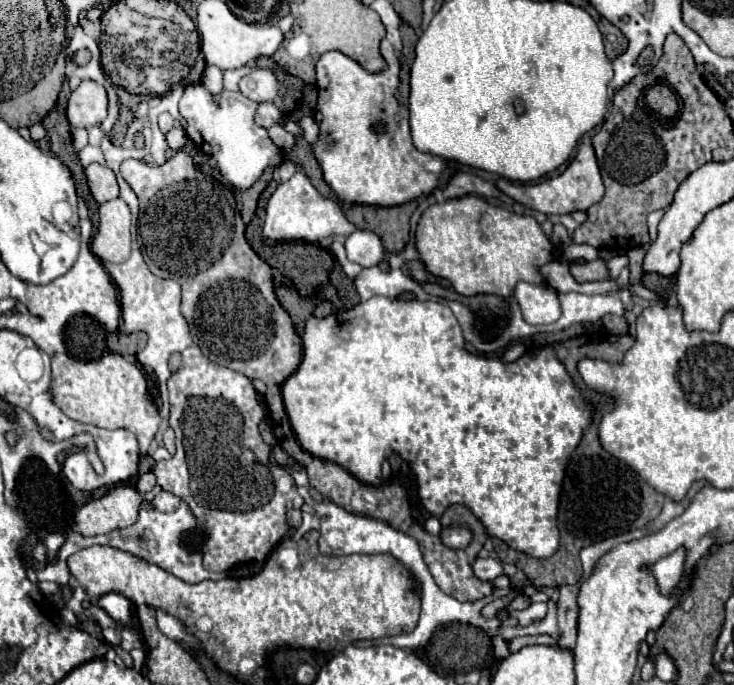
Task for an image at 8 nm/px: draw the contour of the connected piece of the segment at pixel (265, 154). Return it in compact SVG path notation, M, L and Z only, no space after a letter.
M186 86L180 100L180 114L186 118L188 138L218 164L220 174L238 190L248 190L268 166L282 162L282 150L270 140L268 132L254 122L258 104L240 96L240 92L224 92L220 102L214 104L212 96L206 94L204 86Z

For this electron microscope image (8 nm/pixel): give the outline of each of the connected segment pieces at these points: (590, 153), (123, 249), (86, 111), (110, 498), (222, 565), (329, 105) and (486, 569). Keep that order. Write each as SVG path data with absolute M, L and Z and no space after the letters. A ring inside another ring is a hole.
M582 144L578 154L574 156L574 160L570 162L570 166L558 176L558 178L550 178L550 180L542 180L538 184L514 184L510 180L500 178L496 182L496 186L510 196L512 200L536 210L536 212L544 212L544 214L572 214L576 210L586 212L592 204L600 202L604 196L604 184L602 184L602 176L600 176L600 168L596 164L596 156L594 156L594 148L588 144Z
M122 198L108 200L98 208L98 232L90 250L102 262L124 262L132 253L132 214Z
M82 80L82 84L70 94L68 120L72 128L92 128L106 118L108 98L100 84Z
M132 486L114 488L98 500L84 504L76 516L72 530L80 536L108 534L116 528L128 528L136 522L142 494Z
M190 346L182 352L182 366L176 374L172 374L172 378L168 380L168 392L170 392L170 428L176 432L176 454L170 458L170 460L160 460L154 464L152 472L156 476L156 482L162 490L166 492L172 492L176 494L178 498L182 498L194 512L196 520L200 520L200 526L204 528L206 532L206 542L204 542L204 568L208 568L210 572L224 572L228 568L232 568L234 564L240 564L240 562L250 562L250 560L256 560L256 562L262 562L278 544L280 540L288 534L288 524L286 524L286 512L290 508L302 508L304 500L300 498L298 490L296 490L296 484L292 480L292 476L278 464L270 462L270 446L262 440L260 432L258 432L258 424L262 422L264 418L264 408L258 400L258 394L252 386L252 382L246 378L246 376L240 376L238 372L232 372L230 368L224 368L224 366L218 366L218 364L212 364L202 352L200 348L196 346Z
M382 40L382 56L388 68L380 74L366 72L358 62L342 52L326 52L316 62L318 80L318 110L322 112L320 128L334 138L332 146L312 146L314 156L322 168L324 180L346 204L366 206L400 206L430 194L438 186L438 176L428 172L426 162L434 160L432 154L418 152L410 138L408 108L398 104L394 90L398 88L400 62L392 44ZM384 122L386 132L376 134L374 124Z
M478 558L478 560L474 562L472 570L474 570L474 576L476 576L476 578L488 580L488 582L492 582L496 576L502 574L502 566L500 566L500 562L496 562L494 558Z

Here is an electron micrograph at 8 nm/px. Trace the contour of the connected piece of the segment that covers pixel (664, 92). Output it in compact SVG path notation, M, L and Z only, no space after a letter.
M654 84L648 92L646 92L646 104L650 108L654 108L658 114L662 116L674 116L678 112L678 104L674 98L674 92L664 86L664 84Z

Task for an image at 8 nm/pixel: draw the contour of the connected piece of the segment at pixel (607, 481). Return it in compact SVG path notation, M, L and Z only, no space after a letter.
M592 422L582 436L582 442L572 452L570 462L566 466L562 492L560 492L560 508L558 508L558 524L560 524L560 550L550 558L530 558L524 552L512 550L502 540L492 538L494 550L502 562L514 564L520 568L534 586L554 586L560 588L564 584L576 584L582 578L580 566L580 550L582 546L590 546L604 538L624 534L628 530L644 528L652 522L662 510L664 496L660 496L654 488L644 484L632 468L624 462L608 456L604 448L600 448L596 440L596 422Z

